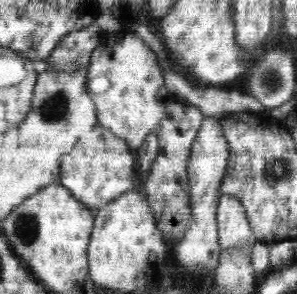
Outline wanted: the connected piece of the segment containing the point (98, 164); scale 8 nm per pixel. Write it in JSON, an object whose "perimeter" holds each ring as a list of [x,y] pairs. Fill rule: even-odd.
{"perimeter":[[[96,125],[90,133],[83,133],[70,153],[62,156],[58,183],[66,186],[70,194],[86,205],[87,209],[96,211],[114,201],[125,191],[138,186],[136,161],[136,152],[130,149],[125,139]]]}

